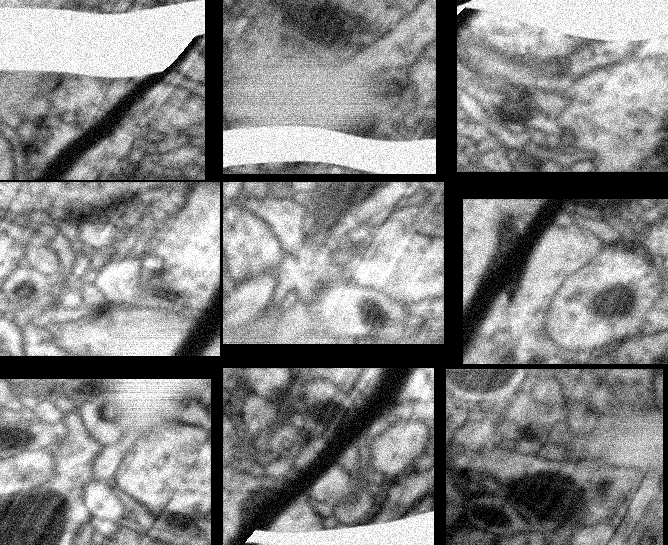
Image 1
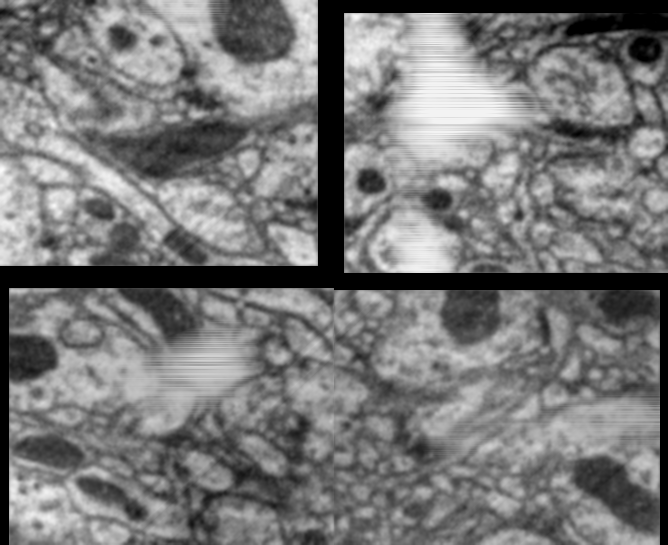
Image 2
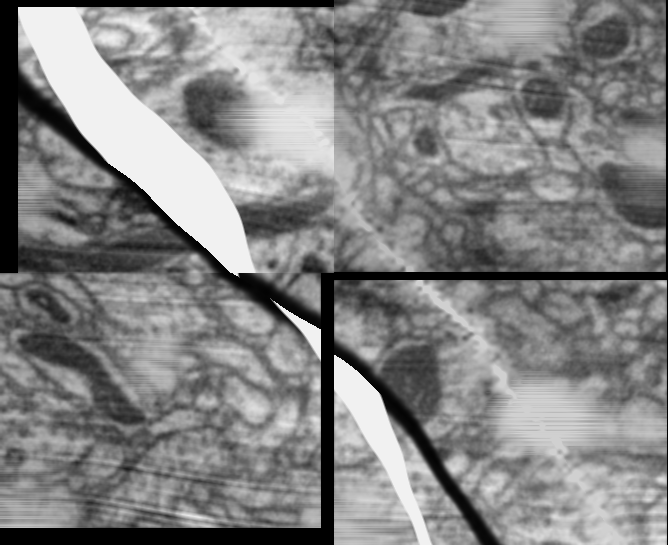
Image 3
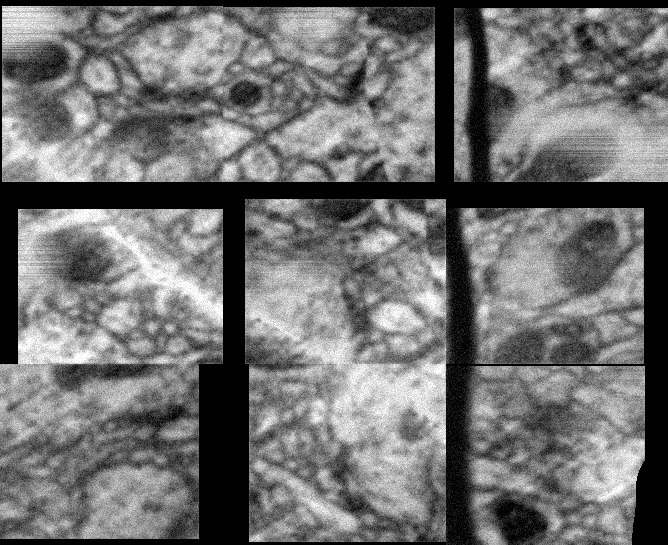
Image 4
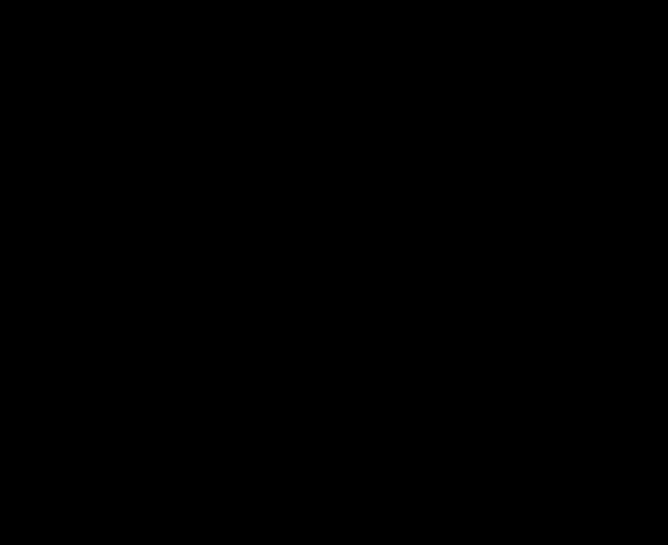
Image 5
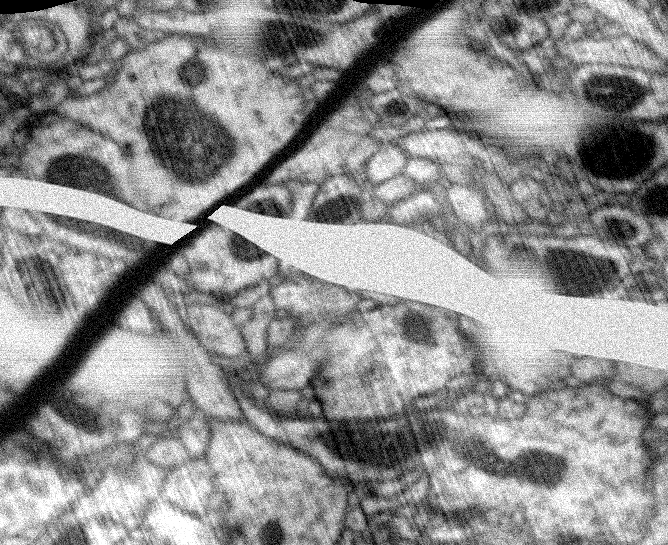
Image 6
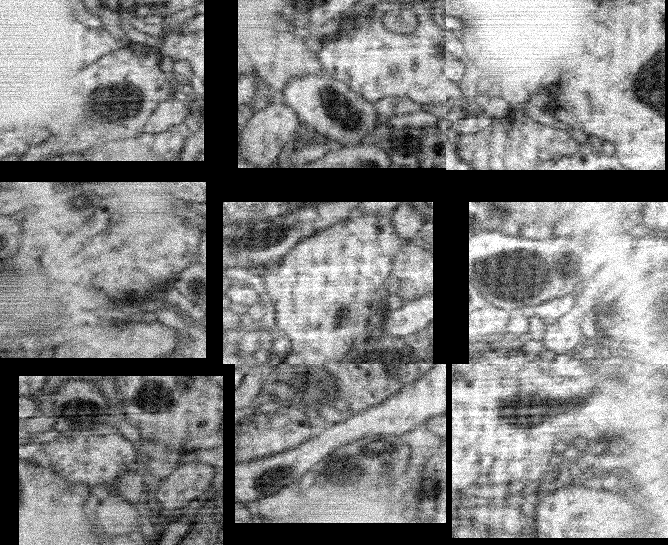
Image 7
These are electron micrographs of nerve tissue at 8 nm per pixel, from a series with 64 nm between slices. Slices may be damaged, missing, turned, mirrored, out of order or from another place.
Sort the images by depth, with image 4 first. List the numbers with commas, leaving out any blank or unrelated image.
4, 6, 7, 1, 2, 3

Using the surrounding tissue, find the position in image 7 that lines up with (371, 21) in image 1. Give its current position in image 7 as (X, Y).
(369, 385)

